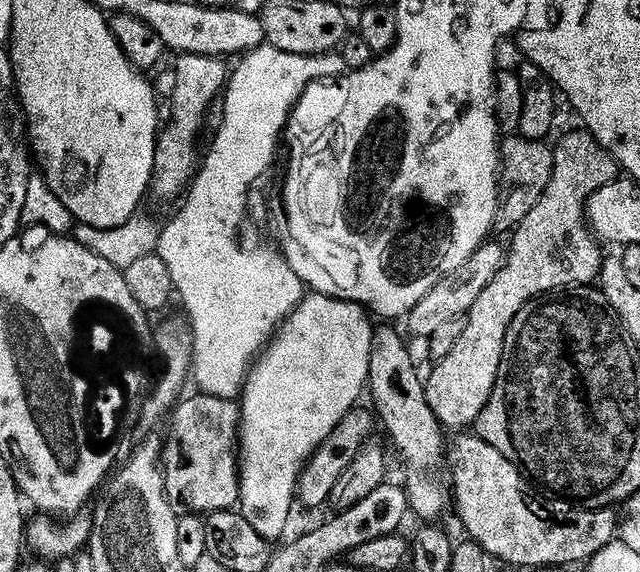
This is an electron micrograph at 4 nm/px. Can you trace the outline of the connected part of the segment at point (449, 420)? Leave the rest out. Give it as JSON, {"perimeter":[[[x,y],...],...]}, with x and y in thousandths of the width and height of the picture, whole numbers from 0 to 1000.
{"perimeter":[[[903,224],[894,234],[886,234],[875,245],[873,255],[866,257],[867,285],[864,287],[864,308],[858,315],[858,329],[839,350],[833,371],[820,378],[820,385],[811,395],[803,397],[805,418],[789,444],[786,474],[770,498],[758,503],[752,517],[745,517],[745,531],[739,531],[736,544],[727,551],[720,594],[708,601],[708,615],[702,622],[684,628],[678,635],[680,649],[664,668],[670,713],[683,727],[683,734],[694,748],[711,750],[711,755],[725,748],[741,747],[744,734],[752,727],[758,706],[773,677],[773,666],[783,643],[786,610],[789,608],[789,587],[808,552],[828,528],[850,517],[880,510],[884,500],[917,500],[928,495],[942,476],[945,444],[941,444],[938,425],[920,400],[917,378],[917,353],[934,332],[945,329],[953,318],[963,316],[969,302],[967,285],[955,274],[948,264],[933,252],[927,236],[916,226]]]}

